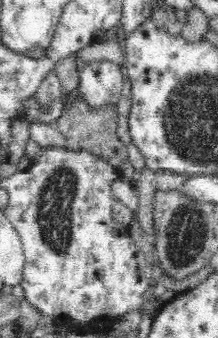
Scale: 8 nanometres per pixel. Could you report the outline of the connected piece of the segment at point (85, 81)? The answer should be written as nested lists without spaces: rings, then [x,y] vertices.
[[[107,60],[89,62],[77,71],[78,89],[81,100],[91,110],[105,106],[117,106],[123,92],[121,66]]]

